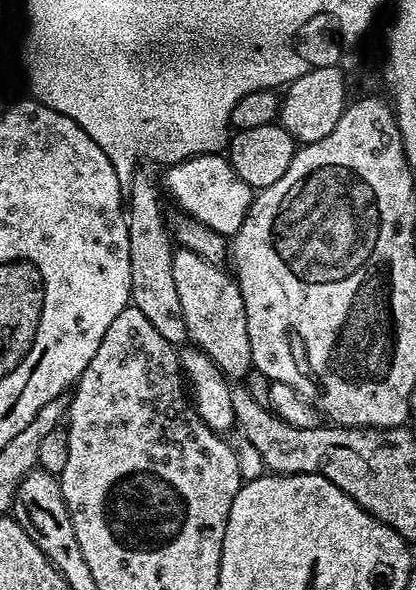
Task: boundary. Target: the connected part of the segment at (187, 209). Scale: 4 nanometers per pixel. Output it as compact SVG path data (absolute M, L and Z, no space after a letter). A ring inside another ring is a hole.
M206 153L190 157L176 165L166 166L161 185L173 200L179 204L179 213L199 221L205 227L224 235L238 233L243 218L251 209L253 191L235 174L230 160L223 155ZM239 193L239 201L235 196Z

